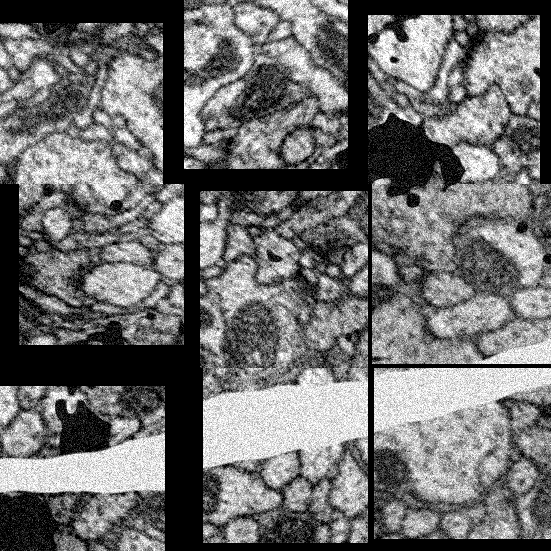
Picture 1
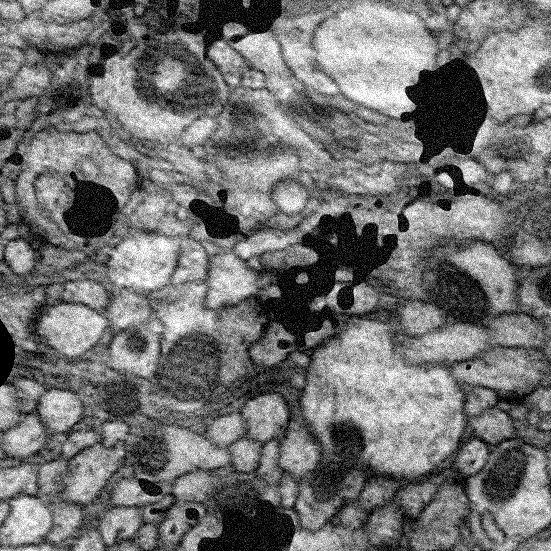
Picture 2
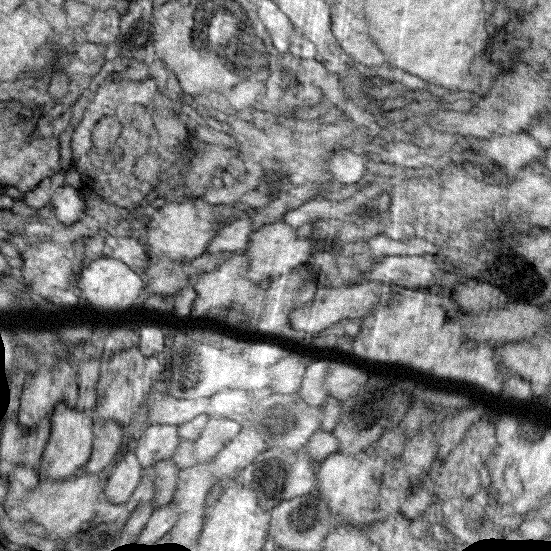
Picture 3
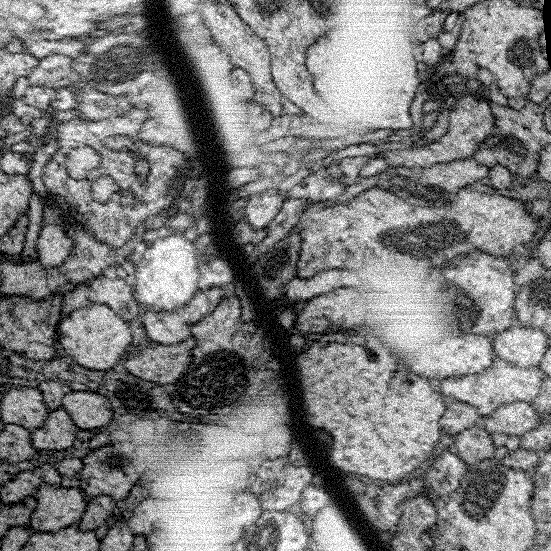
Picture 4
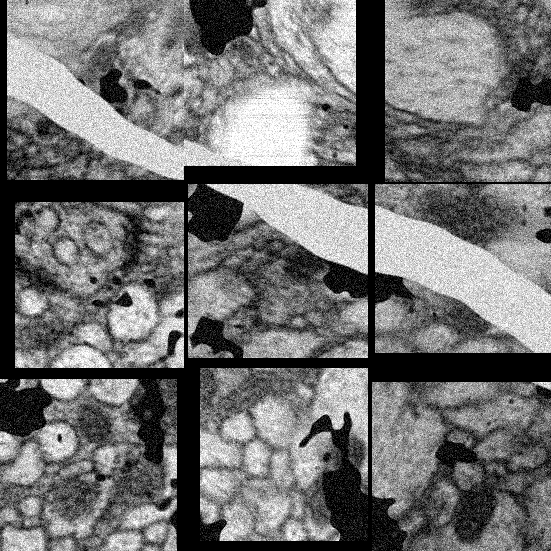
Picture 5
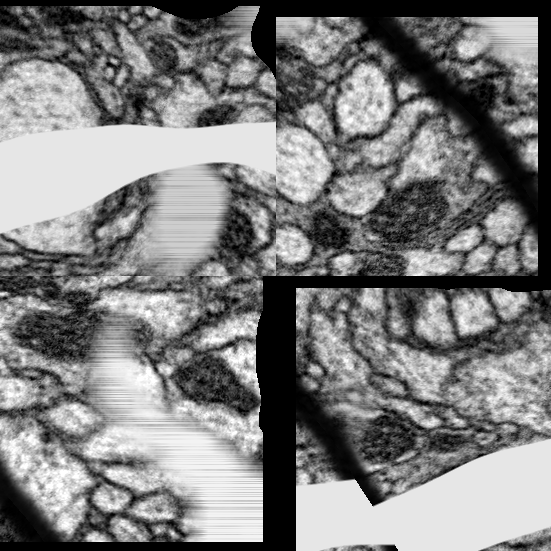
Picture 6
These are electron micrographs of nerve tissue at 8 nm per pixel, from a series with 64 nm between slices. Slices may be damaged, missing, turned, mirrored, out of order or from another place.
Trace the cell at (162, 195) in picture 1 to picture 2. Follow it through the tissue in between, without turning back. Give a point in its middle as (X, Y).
(147, 216)

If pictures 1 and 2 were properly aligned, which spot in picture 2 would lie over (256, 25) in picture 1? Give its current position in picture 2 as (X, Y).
(229, 65)

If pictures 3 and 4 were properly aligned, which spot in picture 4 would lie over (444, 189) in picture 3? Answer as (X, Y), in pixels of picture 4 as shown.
(363, 213)

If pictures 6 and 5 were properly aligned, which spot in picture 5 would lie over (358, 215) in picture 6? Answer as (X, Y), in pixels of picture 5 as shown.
(117, 403)

